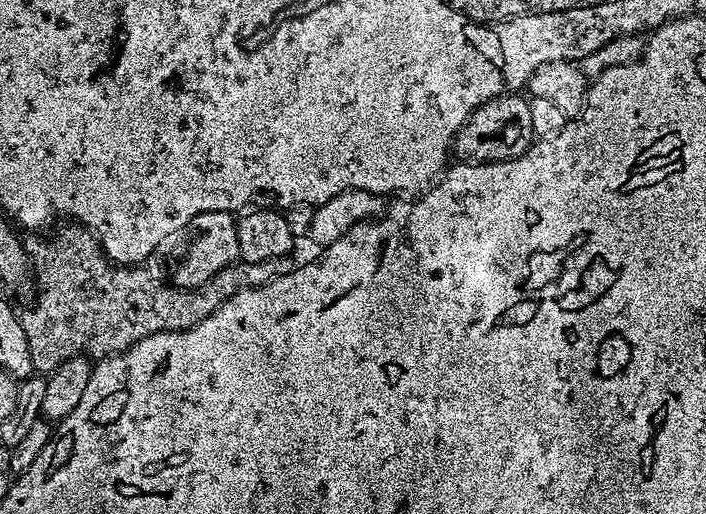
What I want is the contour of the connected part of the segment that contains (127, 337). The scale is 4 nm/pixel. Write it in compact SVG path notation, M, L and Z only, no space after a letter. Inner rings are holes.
M75 222L65 224L68 225L57 236L52 236L49 240L29 239L26 244L34 277L36 305L28 317L23 317L22 323L30 350L30 362L33 369L40 374L52 372L74 353L84 353L92 358L117 356L150 334L181 332L184 328L193 328L198 322L210 318L210 314L214 314L214 310L218 310L222 302L234 298L234 294L266 286L266 282L274 282L274 278L282 278L298 267L297 261L292 261L291 255L266 258L266 262L246 262L239 259L235 264L218 270L218 274L214 274L214 278L210 278L210 282L206 282L201 288L185 291L171 282L159 284L158 281L151 280L147 267L112 263L90 229Z

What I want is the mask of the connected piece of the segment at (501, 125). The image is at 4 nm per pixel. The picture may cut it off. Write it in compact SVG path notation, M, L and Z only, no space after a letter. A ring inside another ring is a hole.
M520 94L495 96L478 106L470 118L458 130L456 141L452 144L455 159L461 164L489 164L513 160L532 147L534 137L530 126L530 106Z

